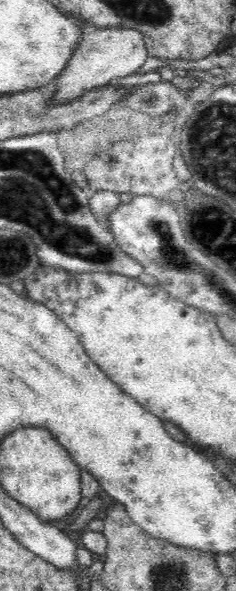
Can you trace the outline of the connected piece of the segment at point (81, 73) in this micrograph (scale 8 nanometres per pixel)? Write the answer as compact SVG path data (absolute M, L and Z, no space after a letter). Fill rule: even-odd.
M94 28L80 40L66 68L61 72L56 86L56 94L50 100L54 103L67 103L84 92L97 86L131 81L134 72L148 60L148 51L141 32L131 28Z

